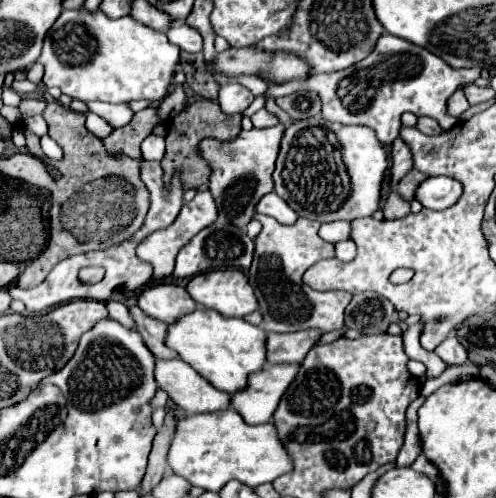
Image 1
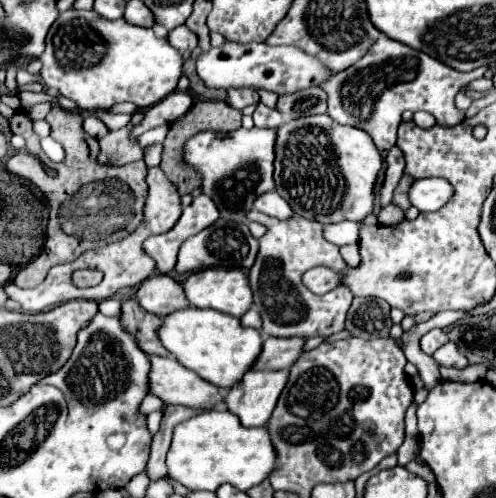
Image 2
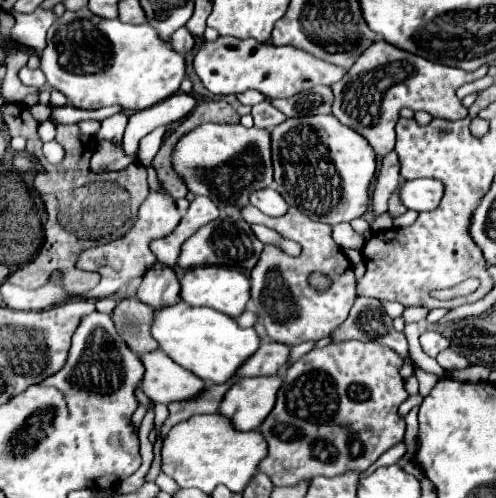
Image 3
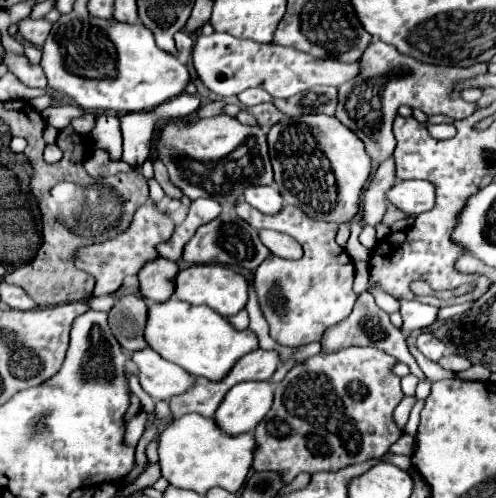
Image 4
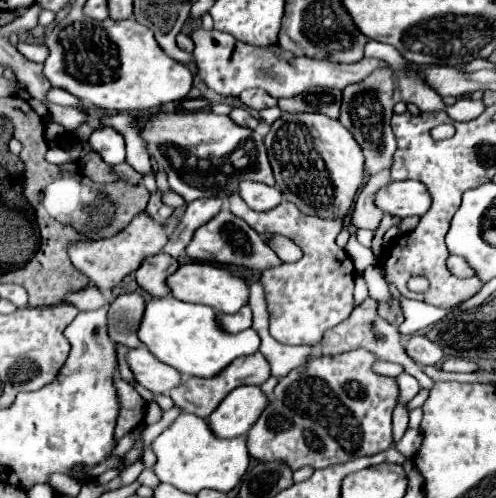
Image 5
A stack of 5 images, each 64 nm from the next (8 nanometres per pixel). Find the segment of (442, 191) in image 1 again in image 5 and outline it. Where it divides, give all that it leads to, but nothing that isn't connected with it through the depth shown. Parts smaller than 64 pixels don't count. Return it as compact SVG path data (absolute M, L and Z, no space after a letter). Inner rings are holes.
M404 180L390 182L380 188L374 196L374 204L384 212L398 218L406 216L422 216L430 208L430 194L422 182Z

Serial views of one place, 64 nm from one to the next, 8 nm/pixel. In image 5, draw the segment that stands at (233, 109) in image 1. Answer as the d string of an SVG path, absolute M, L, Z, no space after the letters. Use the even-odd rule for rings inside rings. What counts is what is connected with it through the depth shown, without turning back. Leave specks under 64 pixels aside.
M252 88L252 90L244 90L240 94L240 101L244 106L248 108L254 108L254 110L264 110L264 108L270 108L270 106L276 106L278 100L272 98L268 92L260 90L260 88Z

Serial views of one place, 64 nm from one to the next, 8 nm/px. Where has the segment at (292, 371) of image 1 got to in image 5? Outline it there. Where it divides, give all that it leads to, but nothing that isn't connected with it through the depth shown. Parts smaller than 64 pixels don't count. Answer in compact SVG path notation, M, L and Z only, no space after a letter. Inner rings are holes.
M258 386L234 388L210 414L208 426L220 438L244 436L266 408L268 398Z

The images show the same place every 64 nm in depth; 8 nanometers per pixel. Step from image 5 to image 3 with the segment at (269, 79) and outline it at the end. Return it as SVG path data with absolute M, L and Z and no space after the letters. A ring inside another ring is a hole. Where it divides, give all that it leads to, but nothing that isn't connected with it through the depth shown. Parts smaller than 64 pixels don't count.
M220 36L214 42L202 42L194 58L194 70L212 94L240 94L254 88L270 98L292 98L298 92L318 84L332 86L336 80L348 74L346 68L320 60L294 46L274 46L272 42L258 42L252 38L238 40L232 36Z

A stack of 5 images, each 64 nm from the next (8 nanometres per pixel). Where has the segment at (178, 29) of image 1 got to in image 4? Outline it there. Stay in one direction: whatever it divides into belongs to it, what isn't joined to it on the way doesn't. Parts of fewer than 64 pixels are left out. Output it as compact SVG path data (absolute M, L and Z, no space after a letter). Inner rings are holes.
M180 30L180 32L174 36L174 40L176 40L176 44L178 44L178 54L180 54L180 58L182 58L182 60L190 58L192 44L194 44L194 40L190 38L190 34L186 34L184 30Z

